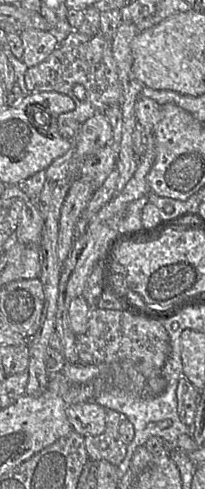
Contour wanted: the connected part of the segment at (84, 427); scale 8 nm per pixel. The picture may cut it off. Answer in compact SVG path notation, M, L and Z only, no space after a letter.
M93 400L70 405L67 416L72 430L84 437L98 436L105 431L106 408Z

